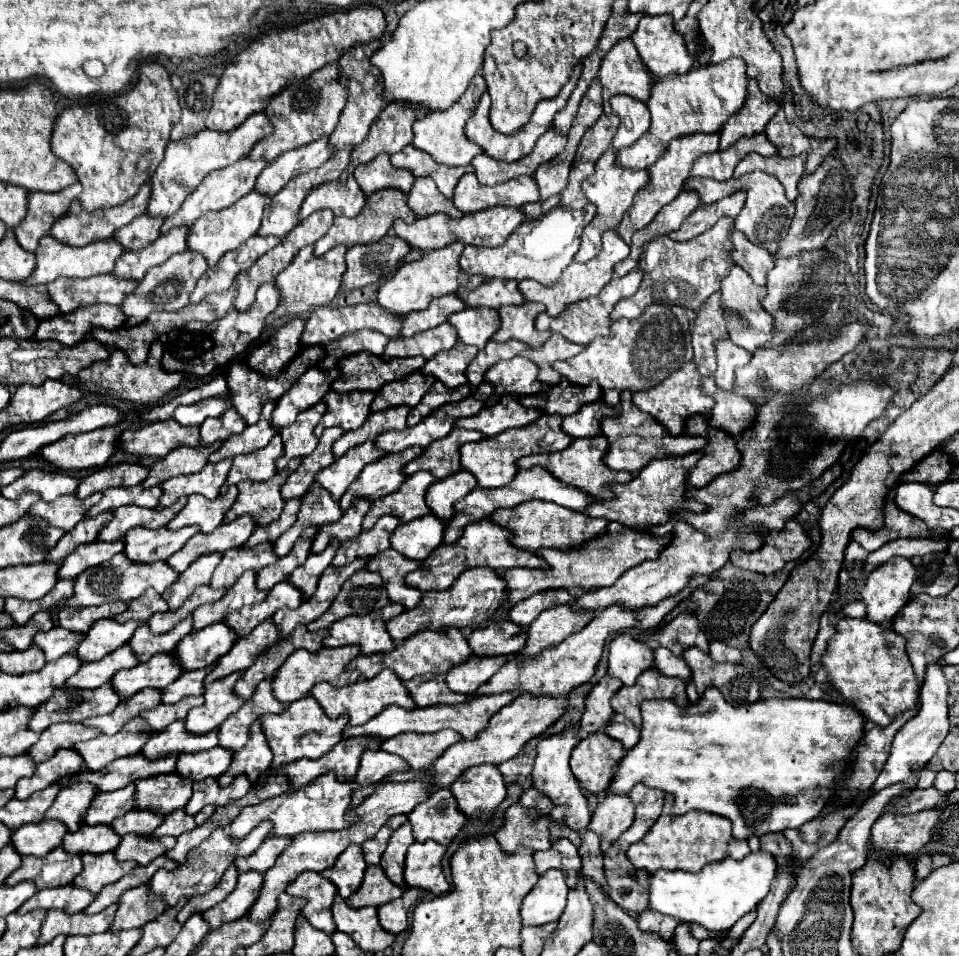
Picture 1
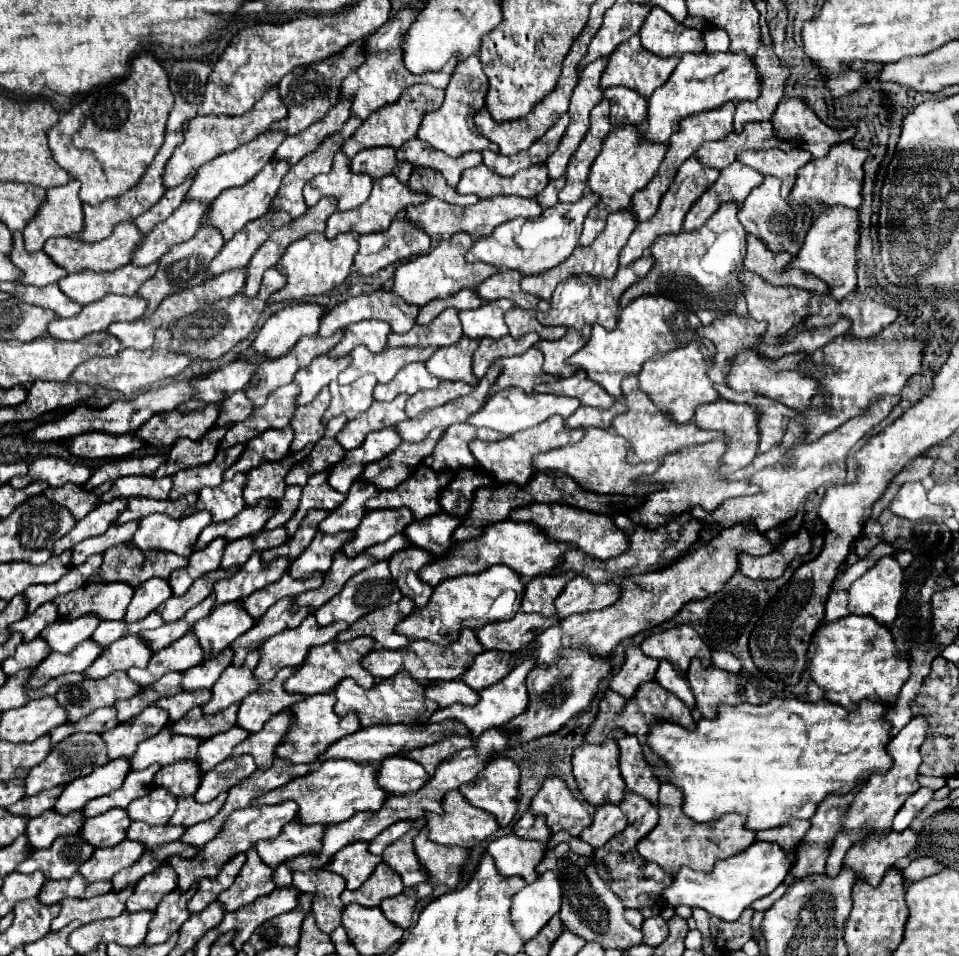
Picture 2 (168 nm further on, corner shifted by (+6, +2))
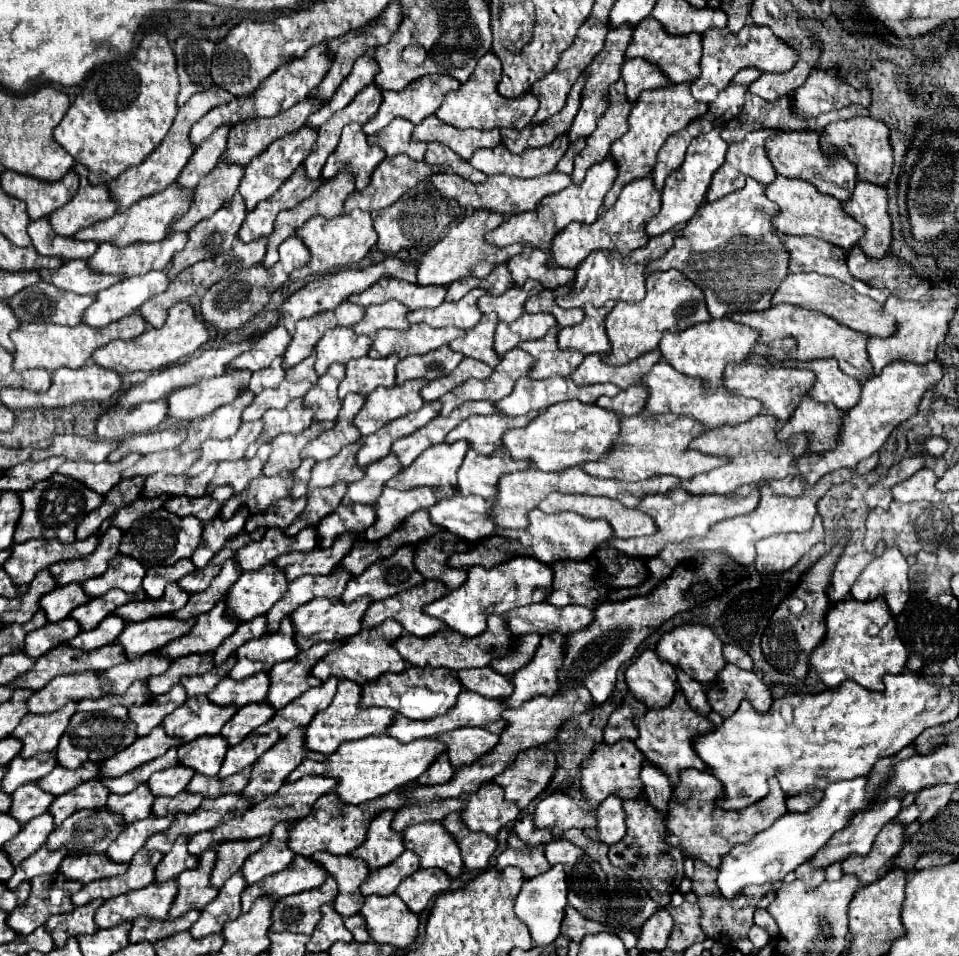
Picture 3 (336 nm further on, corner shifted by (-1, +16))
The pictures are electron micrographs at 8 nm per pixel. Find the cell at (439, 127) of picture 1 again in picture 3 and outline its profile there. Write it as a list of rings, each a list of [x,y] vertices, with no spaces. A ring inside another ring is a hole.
[[[489,52],[479,60],[475,72],[471,78],[461,84],[459,90],[449,92],[441,104],[441,108],[435,112],[439,120],[445,120],[445,124],[451,124],[455,128],[477,128],[477,130],[491,130],[491,128],[527,128],[533,122],[533,116],[539,108],[539,100],[527,92],[523,100],[507,100],[497,92],[497,82],[501,80],[501,64],[499,58]]]

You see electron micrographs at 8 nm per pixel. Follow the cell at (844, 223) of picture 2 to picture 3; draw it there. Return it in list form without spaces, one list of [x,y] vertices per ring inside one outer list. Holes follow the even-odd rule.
[[[857,182],[851,200],[843,202],[847,214],[867,228],[863,240],[859,240],[857,244],[863,248],[863,252],[867,252],[867,256],[883,256],[883,252],[891,248],[893,222],[887,210],[887,200],[889,196],[885,186]]]

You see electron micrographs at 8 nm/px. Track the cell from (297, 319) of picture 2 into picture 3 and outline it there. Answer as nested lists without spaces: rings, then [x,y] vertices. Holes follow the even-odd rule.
[[[389,256],[389,258],[385,258],[377,264],[371,264],[367,268],[345,268],[345,272],[325,274],[325,276],[321,276],[321,278],[309,282],[309,284],[305,284],[301,290],[297,290],[295,294],[289,296],[289,300],[281,308],[281,324],[293,334],[295,332],[295,322],[299,322],[303,318],[309,318],[309,316],[315,316],[319,312],[331,310],[331,308],[339,306],[343,300],[347,300],[351,294],[359,294],[359,292],[367,290],[369,286],[373,286],[377,280],[387,278],[387,276],[415,284],[417,282],[417,266]]]

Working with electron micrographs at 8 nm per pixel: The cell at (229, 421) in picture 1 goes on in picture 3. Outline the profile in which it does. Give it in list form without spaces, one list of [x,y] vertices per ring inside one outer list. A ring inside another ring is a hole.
[[[275,358],[269,368],[257,370],[257,372],[253,374],[251,384],[249,384],[249,390],[251,390],[251,392],[261,392],[261,390],[265,390],[265,388],[275,388],[275,386],[281,384],[283,378],[285,378],[283,360],[281,360],[281,358]]]

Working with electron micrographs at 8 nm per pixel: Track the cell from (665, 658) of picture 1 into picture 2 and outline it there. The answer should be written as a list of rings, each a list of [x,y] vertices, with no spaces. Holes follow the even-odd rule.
[[[660,660],[660,666],[656,670],[656,682],[660,682],[660,686],[664,686],[666,690],[672,690],[672,694],[676,694],[678,698],[684,698],[684,702],[688,702],[688,708],[696,706],[686,676],[676,672],[668,660]]]

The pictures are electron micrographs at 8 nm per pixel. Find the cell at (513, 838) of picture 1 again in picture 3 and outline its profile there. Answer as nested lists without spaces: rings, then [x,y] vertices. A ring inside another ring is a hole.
[[[511,832],[507,850],[501,852],[495,868],[503,870],[507,866],[517,866],[517,868],[521,868],[523,876],[529,880],[529,878],[535,878],[535,876],[547,872],[547,868],[551,868],[551,864],[547,862],[543,852],[545,852],[543,846],[527,846],[519,838],[515,838],[515,834]]]

